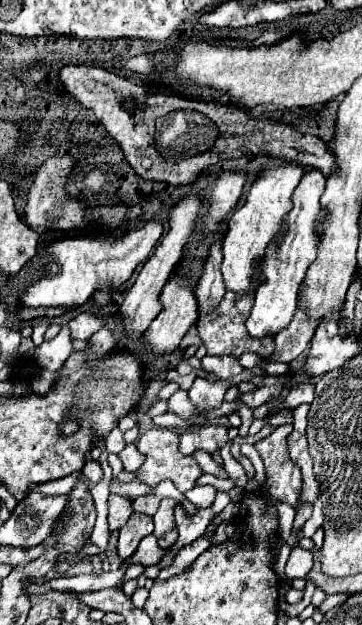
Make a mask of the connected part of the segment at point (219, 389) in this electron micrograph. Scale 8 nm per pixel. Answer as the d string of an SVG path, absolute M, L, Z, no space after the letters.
M247 371L243 375L237 375L237 377L231 377L231 379L221 379L217 383L209 383L207 379L197 377L187 393L189 393L189 399L193 401L193 405L197 405L199 409L203 409L203 407L213 409L213 405L221 405L227 387L241 383L241 381L247 381L249 377L251 375L247 375Z

